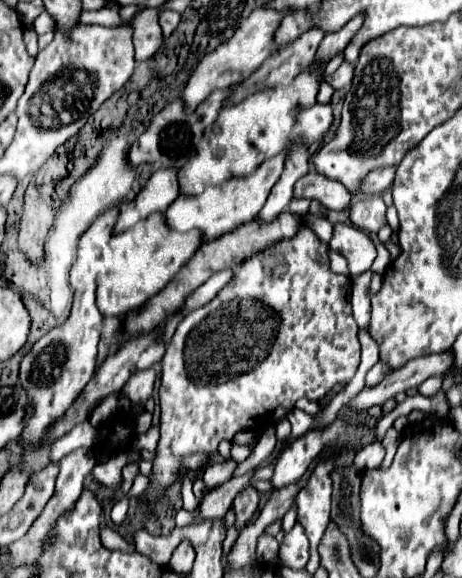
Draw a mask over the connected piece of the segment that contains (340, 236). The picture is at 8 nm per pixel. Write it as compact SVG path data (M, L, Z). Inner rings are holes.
M337 223L335 231L333 231L333 239L329 245L333 251L341 253L347 259L349 273L353 279L357 275L365 273L377 257L375 245L369 239L369 235L365 231L353 229L351 225L339 225Z

